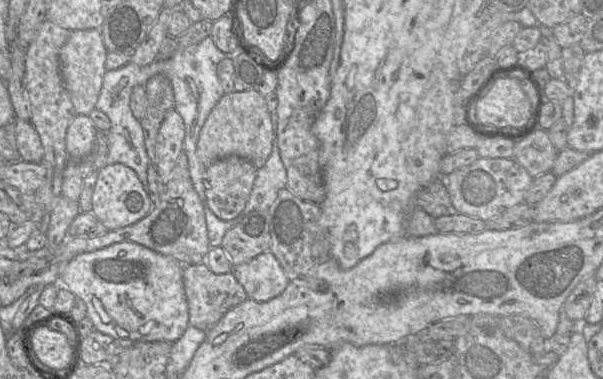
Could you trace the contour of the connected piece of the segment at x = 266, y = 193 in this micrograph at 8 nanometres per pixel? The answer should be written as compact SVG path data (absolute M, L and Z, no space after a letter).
M271 112L273 127L272 152L265 165L258 169L250 198L240 216L246 216L254 210L268 210L278 196L278 192L287 187L287 171L281 160L277 140L277 113Z

